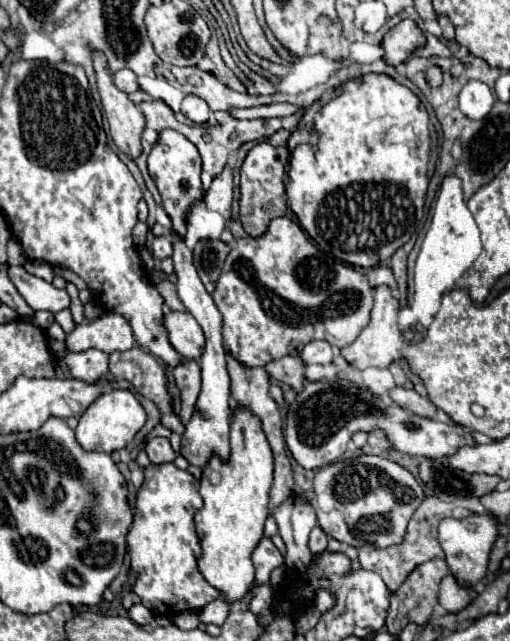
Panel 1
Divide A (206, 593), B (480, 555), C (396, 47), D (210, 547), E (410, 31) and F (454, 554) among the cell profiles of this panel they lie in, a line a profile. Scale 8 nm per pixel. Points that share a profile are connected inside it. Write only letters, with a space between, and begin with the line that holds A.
A
B F
C E
D

